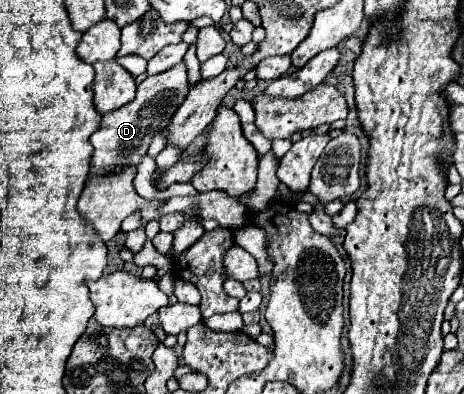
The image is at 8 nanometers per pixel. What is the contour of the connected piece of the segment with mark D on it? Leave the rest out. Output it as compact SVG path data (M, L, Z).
M177 64L175 68L147 76L141 84L137 84L137 96L133 102L117 108L115 112L107 112L101 118L99 130L93 132L93 158L91 158L91 170L89 176L103 176L105 172L117 172L117 168L127 166L139 166L143 156L147 154L147 148L155 134L159 134L173 118L179 104L185 100L189 92L187 82L187 68L183 64Z

